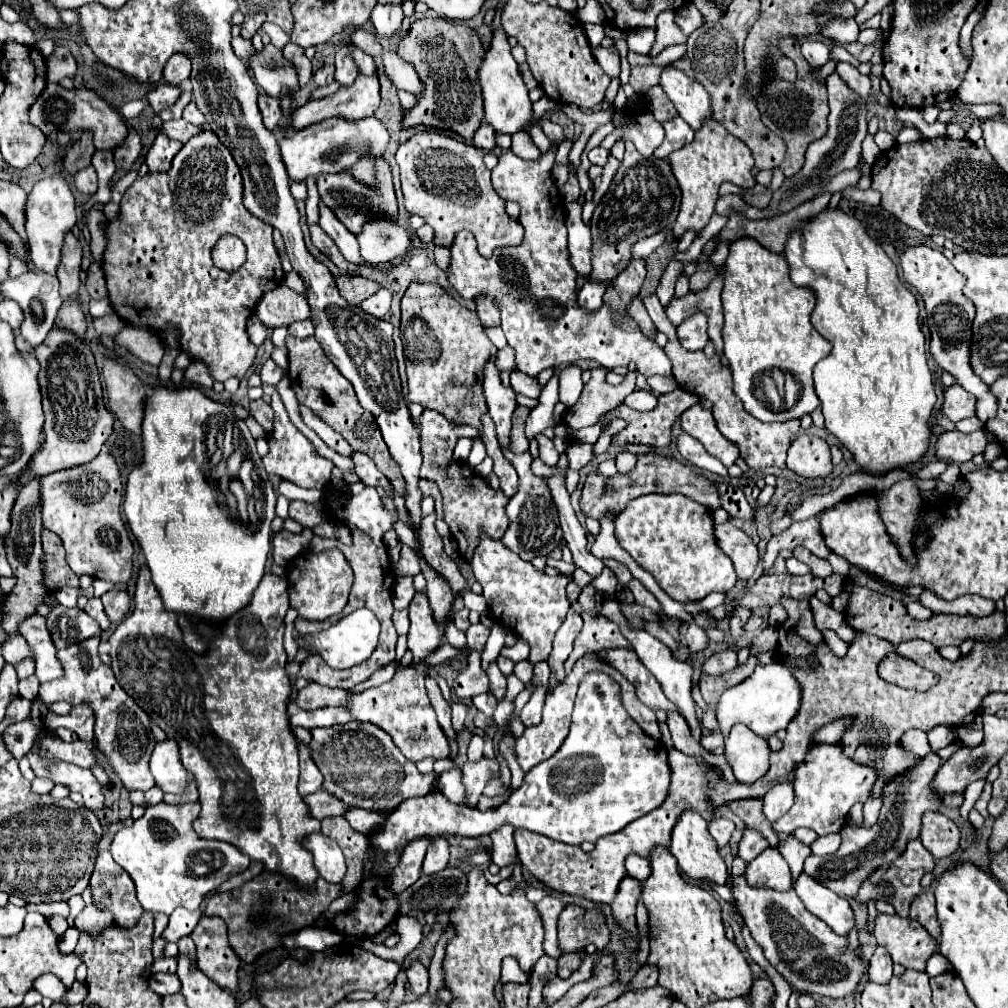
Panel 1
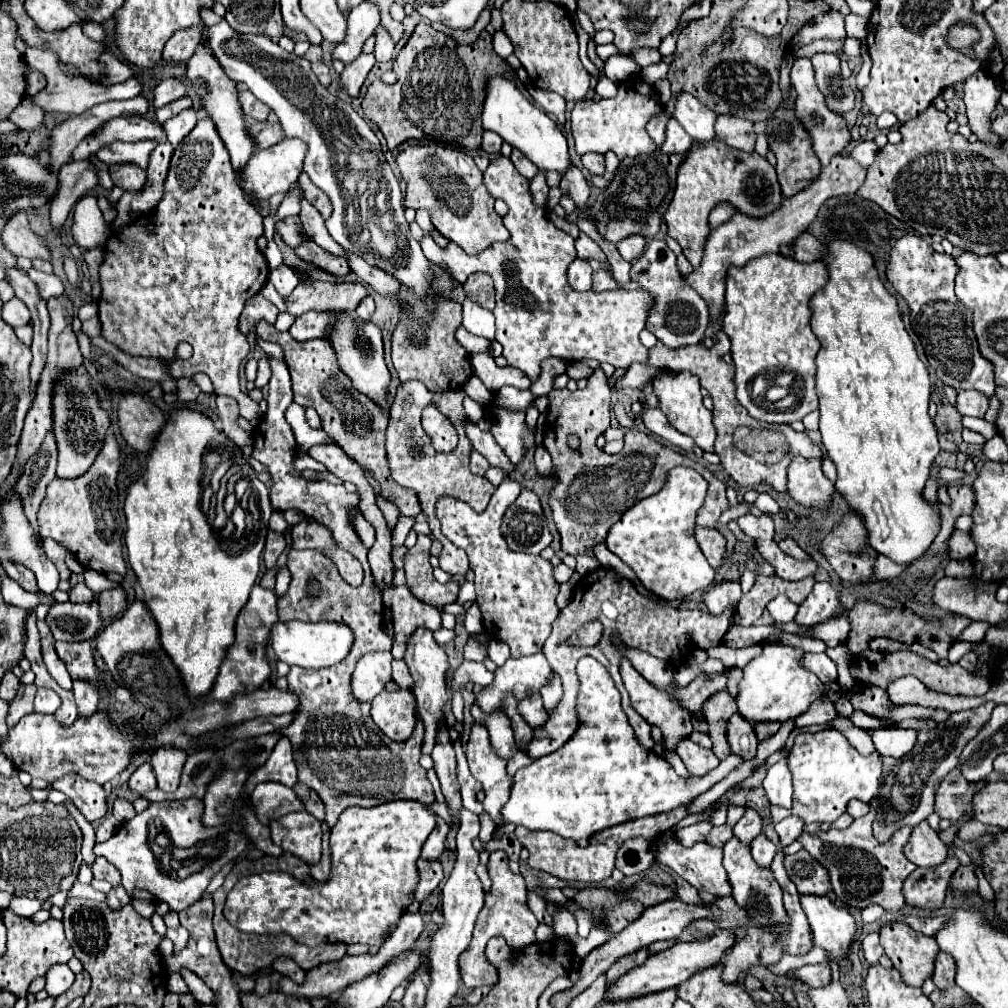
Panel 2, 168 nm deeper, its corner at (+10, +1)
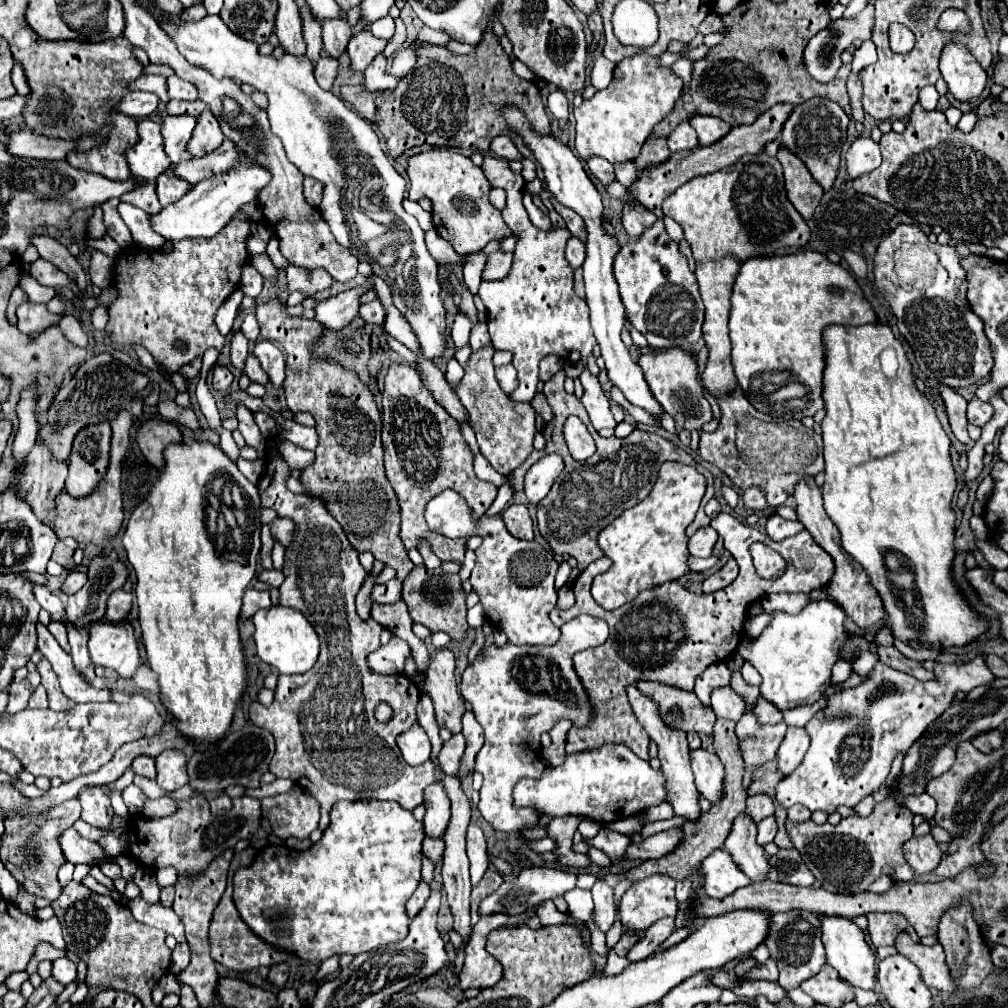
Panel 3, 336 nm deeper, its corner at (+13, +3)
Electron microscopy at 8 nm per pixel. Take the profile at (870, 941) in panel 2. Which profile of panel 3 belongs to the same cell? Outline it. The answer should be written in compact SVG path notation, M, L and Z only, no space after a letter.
M870 913L866 917L868 917L868 933L874 947L894 945L900 931L906 931L912 937L912 941L920 941L914 927L910 927L910 923L898 913Z

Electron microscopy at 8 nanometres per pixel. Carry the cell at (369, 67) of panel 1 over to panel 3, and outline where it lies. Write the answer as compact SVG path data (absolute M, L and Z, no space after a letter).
M386 15L384 19L378 19L370 25L370 29L374 31L376 37L384 37L384 39L390 39L394 35L394 19L390 15Z

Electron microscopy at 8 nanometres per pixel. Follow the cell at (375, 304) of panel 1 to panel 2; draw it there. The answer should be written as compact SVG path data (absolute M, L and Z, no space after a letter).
M367 295L367 297L359 303L359 307L355 309L357 317L359 317L359 319L363 319L363 321L369 321L369 319L371 319L371 315L373 315L373 311L375 311L375 301L373 301L373 297L371 297L371 295Z

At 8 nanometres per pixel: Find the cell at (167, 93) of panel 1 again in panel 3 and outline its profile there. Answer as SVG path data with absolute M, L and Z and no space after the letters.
M172 75L172 77L168 77L168 95L170 95L170 99L196 101L198 99L198 89L190 81L184 81L184 79Z

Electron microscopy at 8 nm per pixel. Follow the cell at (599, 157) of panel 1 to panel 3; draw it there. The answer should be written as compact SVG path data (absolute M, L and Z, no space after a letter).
M590 157L586 163L588 163L590 171L598 177L598 181L600 181L604 187L608 187L610 183L614 183L614 181L616 181L616 177L614 177L614 165L612 165L612 163L608 163L606 159Z

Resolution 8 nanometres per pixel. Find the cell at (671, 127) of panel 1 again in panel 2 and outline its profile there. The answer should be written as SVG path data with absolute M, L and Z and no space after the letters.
M671 119L667 125L667 137L661 145L661 151L663 153L687 153L691 143L693 139L687 137L687 131L675 119Z

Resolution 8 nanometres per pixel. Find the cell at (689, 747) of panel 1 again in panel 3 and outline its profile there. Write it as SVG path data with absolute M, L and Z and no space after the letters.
M704 749L692 751L692 771L696 777L696 789L712 805L718 805L724 797L724 765L722 761Z

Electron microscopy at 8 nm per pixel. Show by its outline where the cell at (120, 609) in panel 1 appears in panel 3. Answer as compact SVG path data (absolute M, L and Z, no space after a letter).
M124 589L114 591L114 593L110 595L110 599L108 599L106 619L112 621L112 623L126 621L128 615L130 615L130 609L132 609L132 599L134 599L134 595L132 595L132 593L126 593Z

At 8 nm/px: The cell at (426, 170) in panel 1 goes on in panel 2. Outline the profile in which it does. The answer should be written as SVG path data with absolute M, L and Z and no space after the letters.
M425 143L405 147L397 153L395 161L407 185L405 207L415 211L427 209L435 229L449 241L459 243L467 255L477 255L495 241L509 239L503 219L493 209L495 199L483 185L483 173L475 167L473 157L467 151L453 145Z

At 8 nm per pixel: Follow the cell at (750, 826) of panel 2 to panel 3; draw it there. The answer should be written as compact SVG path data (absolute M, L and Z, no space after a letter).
M754 795L754 797L748 797L746 801L746 811L752 815L752 819L758 823L762 821L764 817L772 815L774 813L774 799L768 797L768 795Z

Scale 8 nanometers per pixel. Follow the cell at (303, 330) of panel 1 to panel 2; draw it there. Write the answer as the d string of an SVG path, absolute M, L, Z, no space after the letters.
M311 311L311 313L299 315L291 325L289 333L297 341L307 341L315 337L325 337L329 333L329 325L331 325L331 317L327 313Z

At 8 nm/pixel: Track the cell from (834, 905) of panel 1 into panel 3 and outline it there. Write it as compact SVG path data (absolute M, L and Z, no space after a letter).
M824 917L822 921L822 941L826 947L828 963L838 971L842 979L846 979L850 985L860 987L864 991L876 991L876 955L870 943L866 941L866 935L860 927L856 927L850 919L844 917Z

